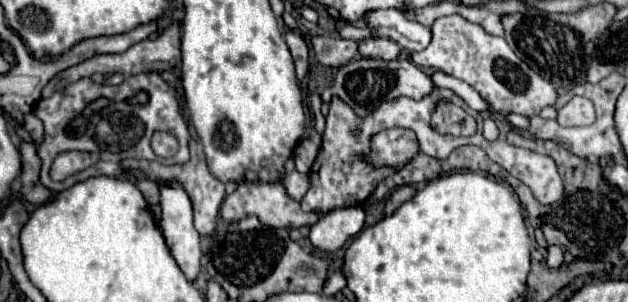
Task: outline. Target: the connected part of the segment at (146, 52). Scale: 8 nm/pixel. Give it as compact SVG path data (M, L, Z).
M171 23L155 41L151 39L145 39L143 43L135 43L133 47L129 47L125 53L119 53L119 55L95 55L75 67L69 67L65 69L63 73L57 75L57 81L53 79L45 91L43 91L43 97L49 97L53 95L59 87L67 85L67 83L73 83L73 81L79 81L83 77L91 77L93 73L123 73L123 75L139 75L139 73L145 73L145 71L171 71L177 63L181 61L181 27L179 23Z

